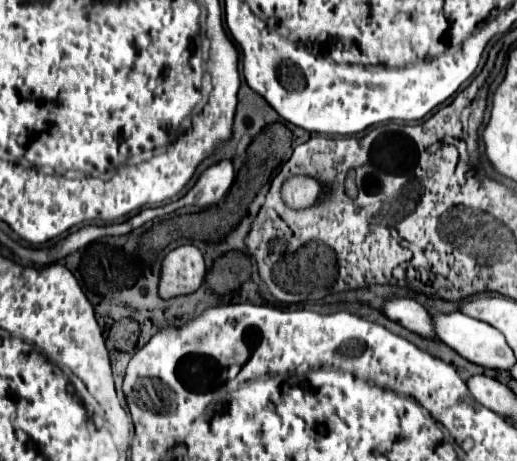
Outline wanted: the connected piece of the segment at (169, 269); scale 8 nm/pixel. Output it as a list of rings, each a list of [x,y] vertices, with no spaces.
[[[185,244],[171,250],[161,262],[159,298],[169,300],[175,296],[193,294],[205,278],[203,254],[193,246]]]

